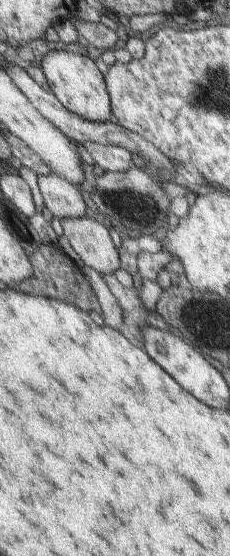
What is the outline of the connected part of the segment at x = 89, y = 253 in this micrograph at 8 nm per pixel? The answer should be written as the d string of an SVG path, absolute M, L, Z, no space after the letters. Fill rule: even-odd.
M83 217L60 218L62 237L80 257L83 266L98 274L112 274L120 268L116 247L99 221Z

